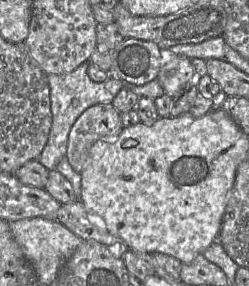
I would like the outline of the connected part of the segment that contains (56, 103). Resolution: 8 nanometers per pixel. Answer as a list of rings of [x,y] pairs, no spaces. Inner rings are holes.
[[[89,61],[84,62],[68,74],[47,74],[47,81],[50,89],[52,125],[47,143],[38,158],[38,162],[48,170],[56,170],[57,164],[66,155],[68,136],[71,127],[87,108],[97,104],[112,103],[117,93],[123,87],[129,88],[139,98],[145,97],[152,99],[153,101],[164,94],[164,90],[158,79],[154,79],[141,86],[125,84],[115,77],[110,77],[104,82],[96,83],[88,76],[87,69],[89,64]]]

